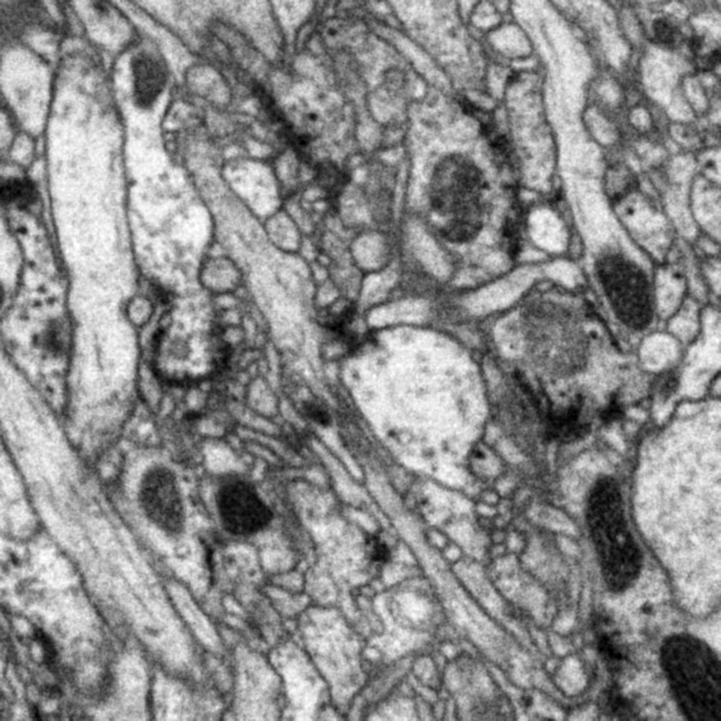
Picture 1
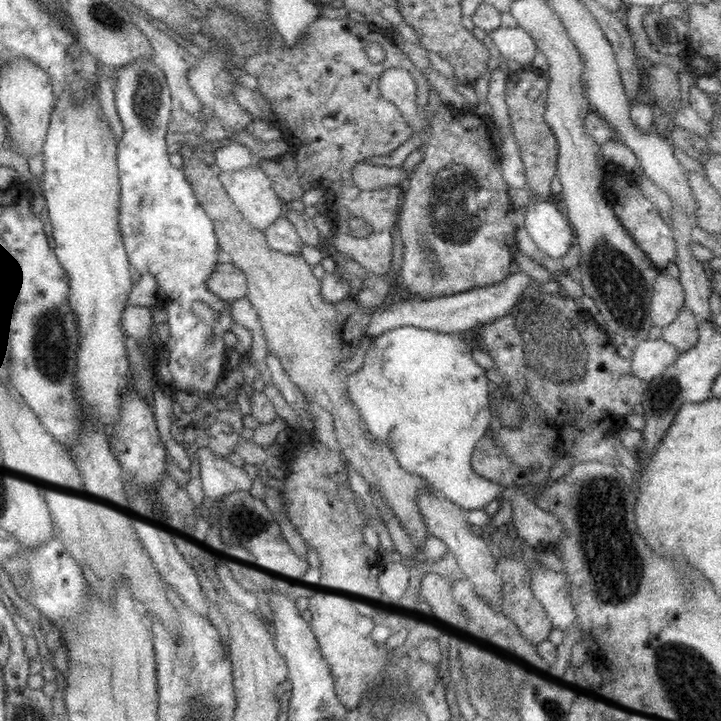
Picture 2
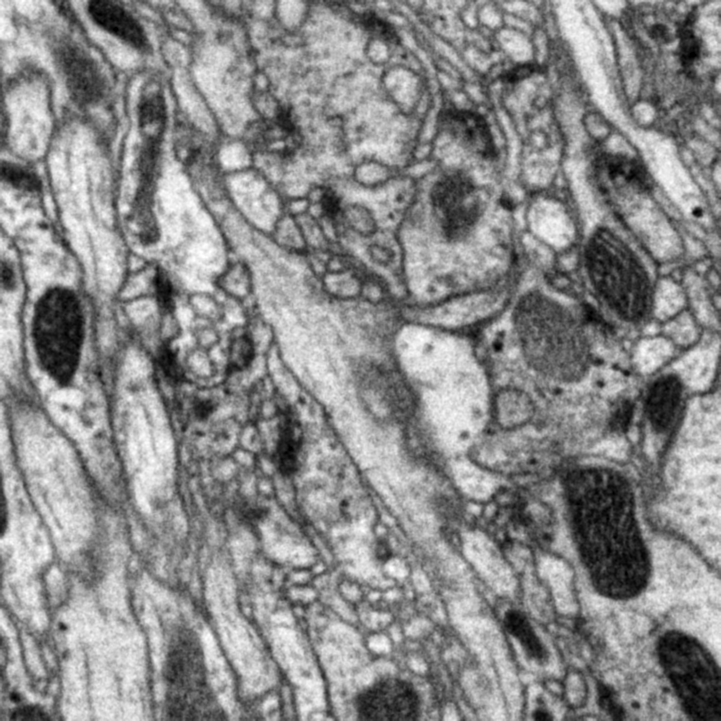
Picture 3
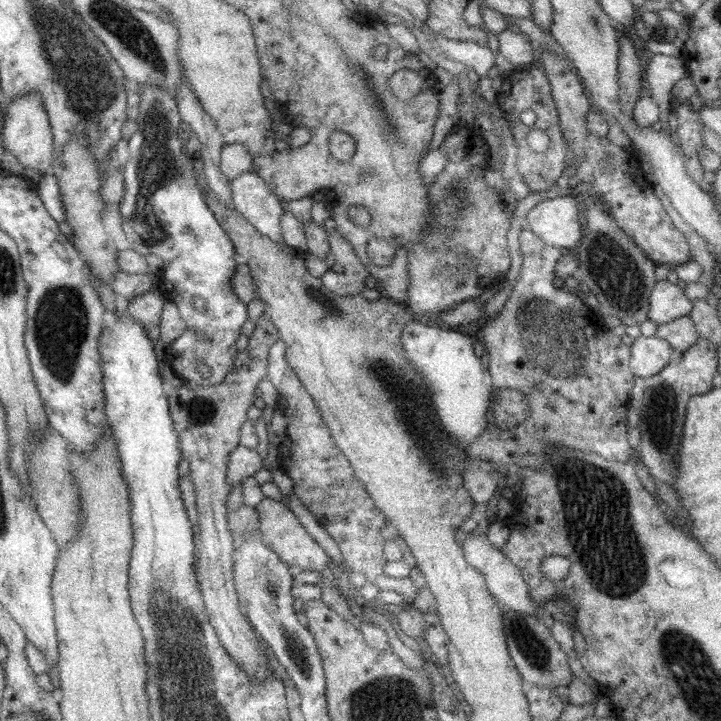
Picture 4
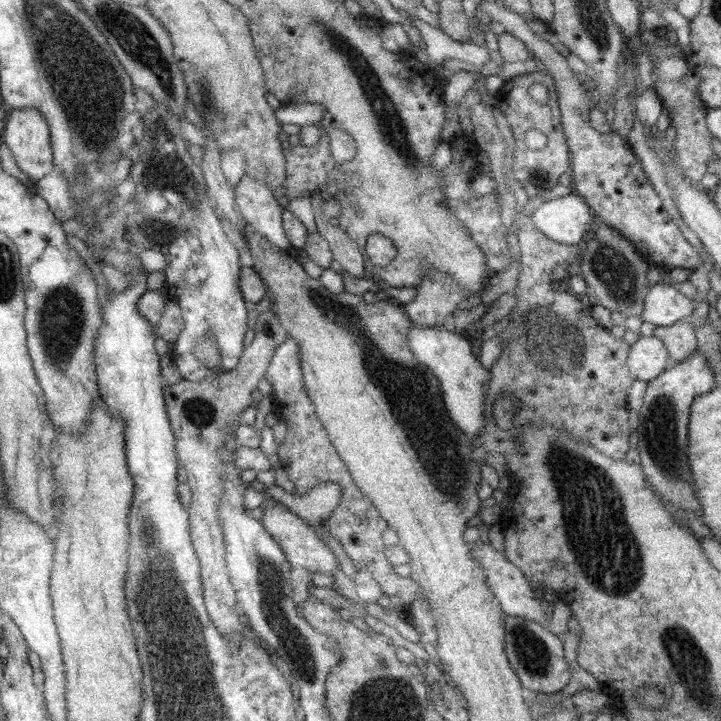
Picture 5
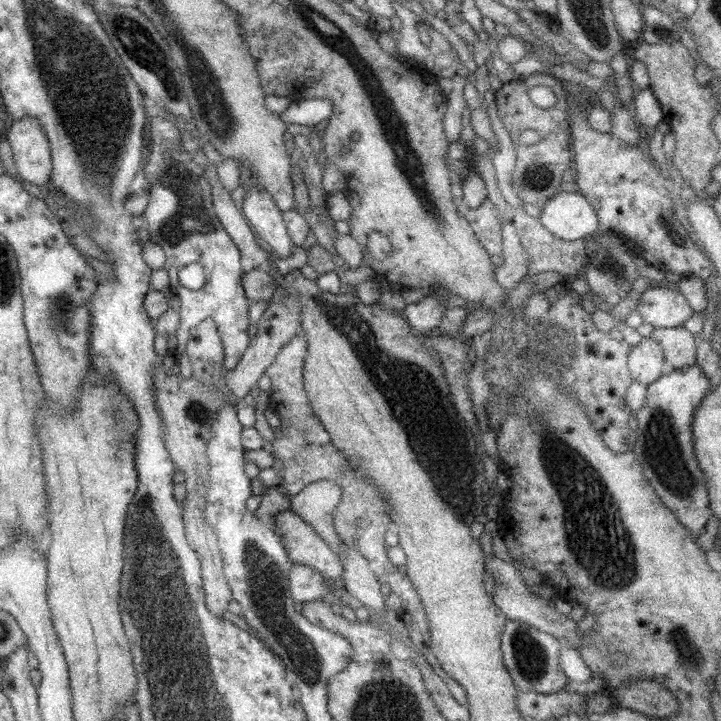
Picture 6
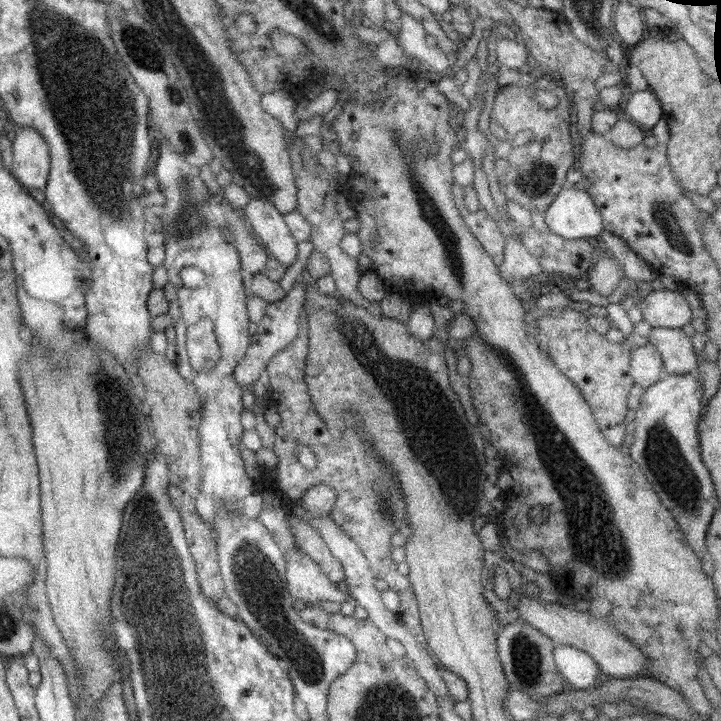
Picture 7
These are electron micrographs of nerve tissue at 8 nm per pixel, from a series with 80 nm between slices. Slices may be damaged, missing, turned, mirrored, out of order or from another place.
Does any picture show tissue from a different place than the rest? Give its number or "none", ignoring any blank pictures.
none

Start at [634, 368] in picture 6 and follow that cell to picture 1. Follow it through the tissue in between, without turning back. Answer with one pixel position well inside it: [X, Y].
[660, 351]

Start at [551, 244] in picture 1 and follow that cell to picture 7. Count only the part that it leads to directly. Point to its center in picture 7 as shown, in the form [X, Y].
[571, 215]

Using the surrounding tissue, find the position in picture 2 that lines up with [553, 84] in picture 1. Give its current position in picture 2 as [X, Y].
[552, 86]

